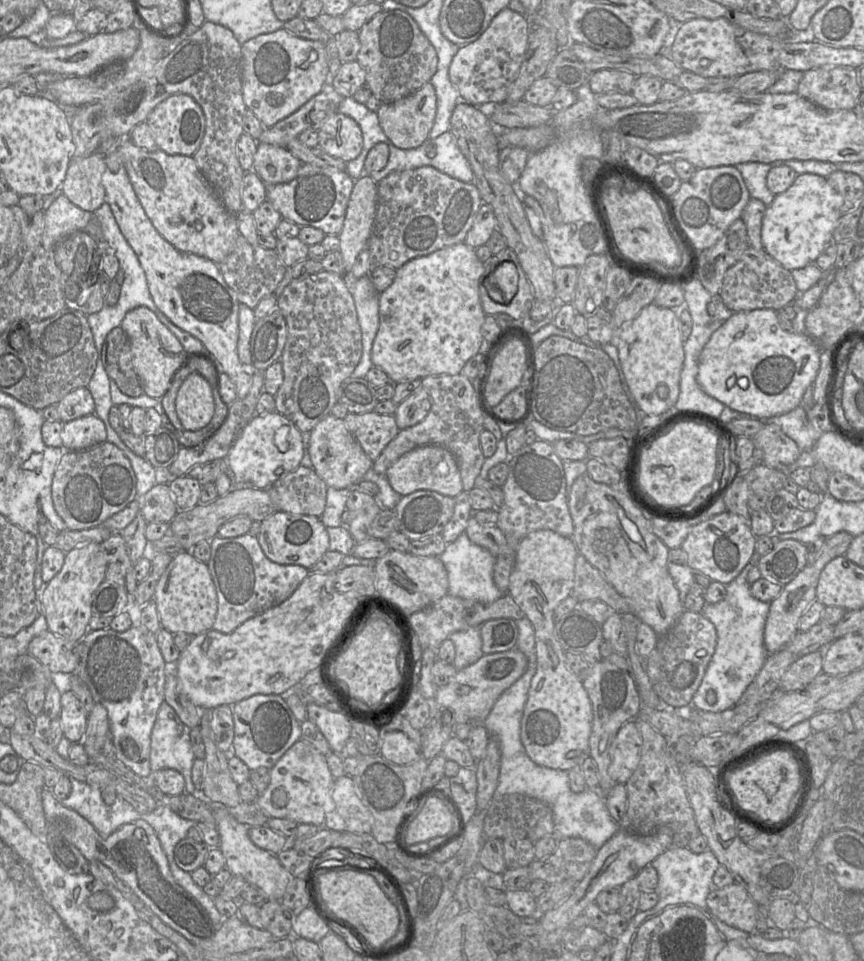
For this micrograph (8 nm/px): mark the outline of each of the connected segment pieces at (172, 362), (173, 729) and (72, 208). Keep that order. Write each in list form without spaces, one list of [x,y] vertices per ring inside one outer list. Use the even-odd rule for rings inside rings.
[[[137,307],[128,311],[121,327],[129,339],[132,363],[144,393],[151,398],[162,398],[170,388],[172,378],[187,352],[177,337],[147,307]]]
[[[164,700],[151,732],[150,767],[152,773],[165,768],[177,770],[184,777],[185,793],[202,797],[201,790],[197,790],[192,782],[195,756],[191,748],[190,730]]]
[[[62,194],[45,211],[43,248],[53,250],[66,236],[76,231],[83,231],[92,216],[93,213],[82,210]]]

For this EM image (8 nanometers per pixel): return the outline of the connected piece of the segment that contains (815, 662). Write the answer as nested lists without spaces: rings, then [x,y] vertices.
[[[822,651],[799,657],[782,676],[778,690],[791,692],[804,689],[817,675],[822,673],[822,662]]]

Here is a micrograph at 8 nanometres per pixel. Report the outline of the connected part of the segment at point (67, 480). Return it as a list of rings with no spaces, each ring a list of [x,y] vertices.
[[[105,441],[88,449],[64,451],[52,481],[52,500],[69,530],[98,527],[137,497],[136,476],[129,459]]]

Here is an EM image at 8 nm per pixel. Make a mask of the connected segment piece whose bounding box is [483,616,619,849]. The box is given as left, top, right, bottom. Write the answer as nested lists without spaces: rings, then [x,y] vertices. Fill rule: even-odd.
[[[526,616],[515,621],[518,627],[516,647],[527,657],[527,669],[516,682],[501,694],[483,722],[489,738],[497,740],[501,754],[498,784],[493,796],[518,793],[536,798],[552,809],[553,833],[558,834],[562,839],[584,839],[596,849],[599,849],[619,830],[618,823],[610,817],[607,811],[604,795],[601,794],[599,788],[587,788],[581,793],[572,792],[567,771],[537,765],[528,757],[521,742],[521,720],[528,699],[531,680],[536,672],[537,657],[534,628],[531,621]]]

